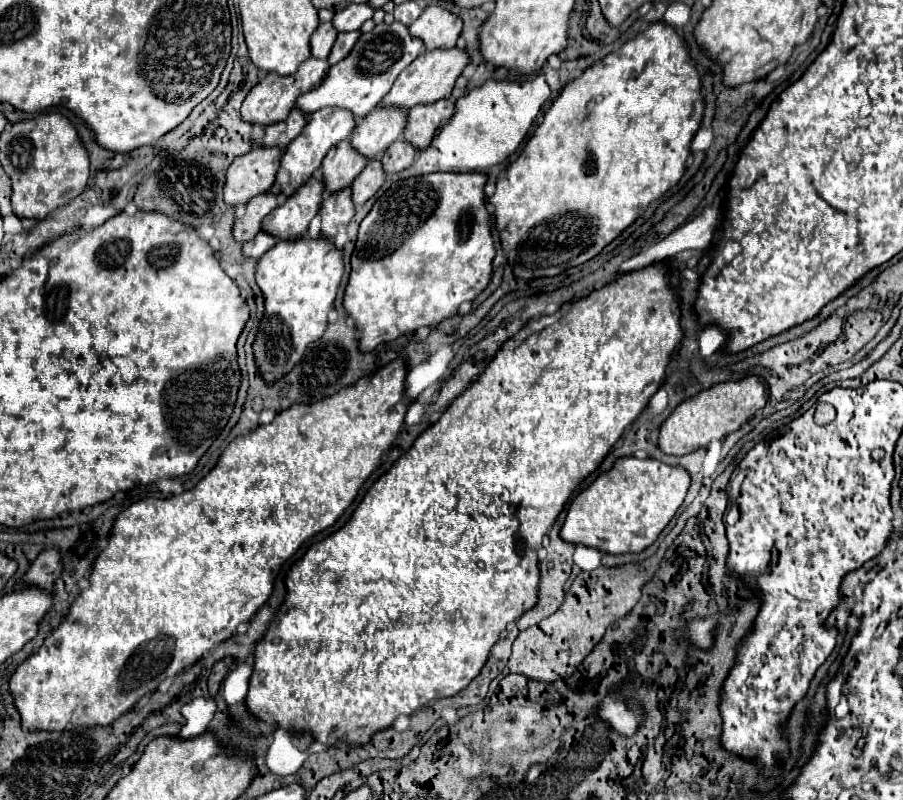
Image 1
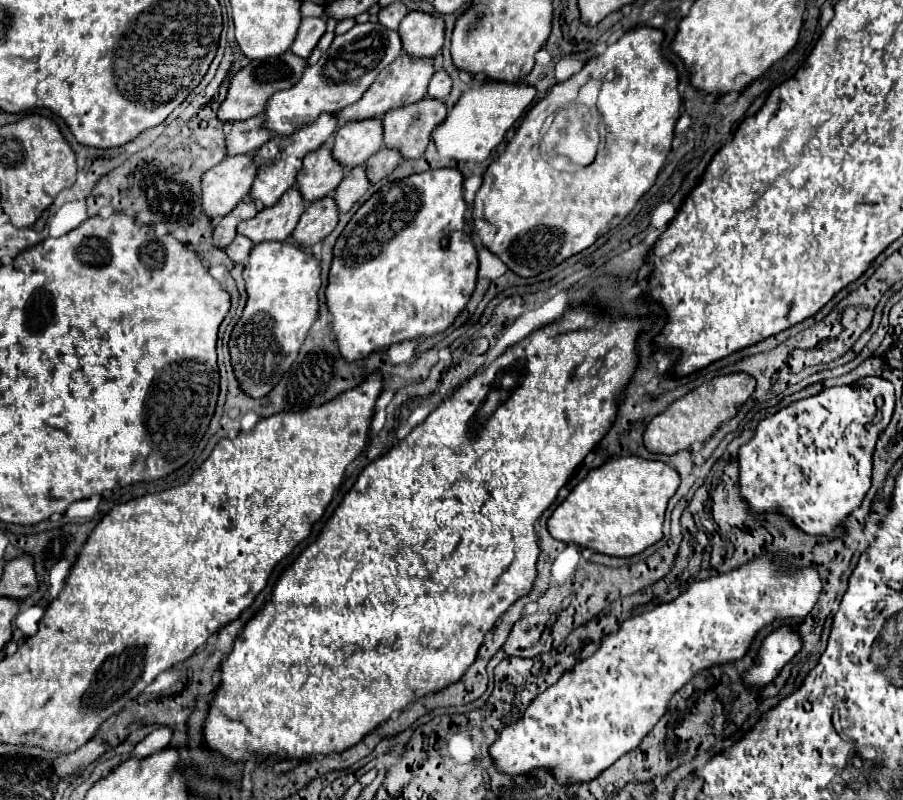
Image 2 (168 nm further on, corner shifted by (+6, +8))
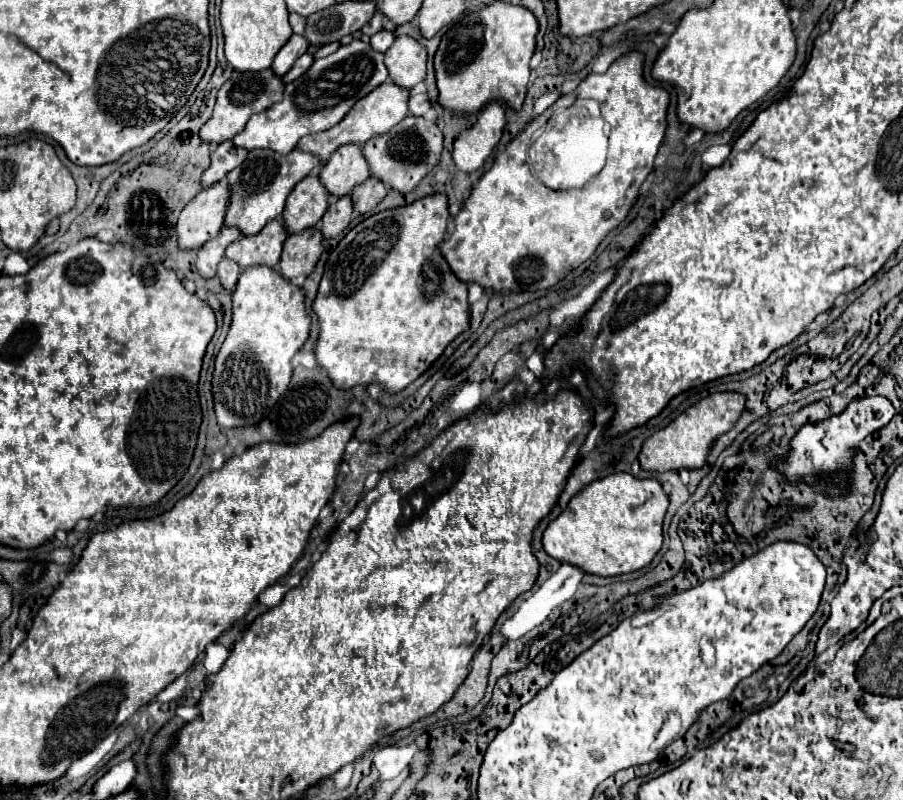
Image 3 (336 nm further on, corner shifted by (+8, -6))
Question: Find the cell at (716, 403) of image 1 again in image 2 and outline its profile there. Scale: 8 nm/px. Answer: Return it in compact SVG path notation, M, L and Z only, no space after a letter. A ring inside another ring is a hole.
M738 372L728 376L716 376L710 382L698 386L696 390L688 392L674 404L670 404L662 414L654 416L644 432L644 446L654 454L676 454L680 450L688 450L694 442L708 440L716 428L728 420L732 420L738 408L750 398L754 392L754 378Z

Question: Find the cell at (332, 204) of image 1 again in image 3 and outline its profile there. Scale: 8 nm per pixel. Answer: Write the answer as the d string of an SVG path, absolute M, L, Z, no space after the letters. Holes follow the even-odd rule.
M318 226L306 228L302 232L290 234L284 242L284 252L280 260L280 272L284 278L292 280L300 274L310 274L324 252L324 236Z

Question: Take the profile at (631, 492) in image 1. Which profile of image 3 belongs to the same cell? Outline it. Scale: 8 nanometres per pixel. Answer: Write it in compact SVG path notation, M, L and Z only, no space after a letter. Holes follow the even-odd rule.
M626 472L610 474L588 484L566 510L544 530L544 550L588 574L618 576L636 572L652 562L662 548L662 520L668 510L668 494L654 478L634 478Z

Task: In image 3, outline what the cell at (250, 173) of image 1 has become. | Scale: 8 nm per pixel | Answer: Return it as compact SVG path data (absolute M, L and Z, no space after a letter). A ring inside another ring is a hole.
M226 178L198 192L198 196L194 196L194 200L190 200L190 204L186 204L186 208L180 212L176 224L180 248L196 250L210 238L218 236L220 228L224 226L228 202L230 184Z

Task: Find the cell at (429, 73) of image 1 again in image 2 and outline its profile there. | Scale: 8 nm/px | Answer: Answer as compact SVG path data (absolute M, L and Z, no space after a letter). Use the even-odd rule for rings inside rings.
M408 54L398 56L390 66L386 66L384 72L380 72L376 76L376 82L372 82L372 86L364 92L364 96L360 98L360 102L340 110L340 114L334 114L338 120L342 122L356 122L356 120L368 120L368 118L382 118L384 112L392 110L392 108L400 108L406 104L414 104L418 100L422 100L426 96L428 90L428 82L434 74L432 68L432 58L410 58Z

